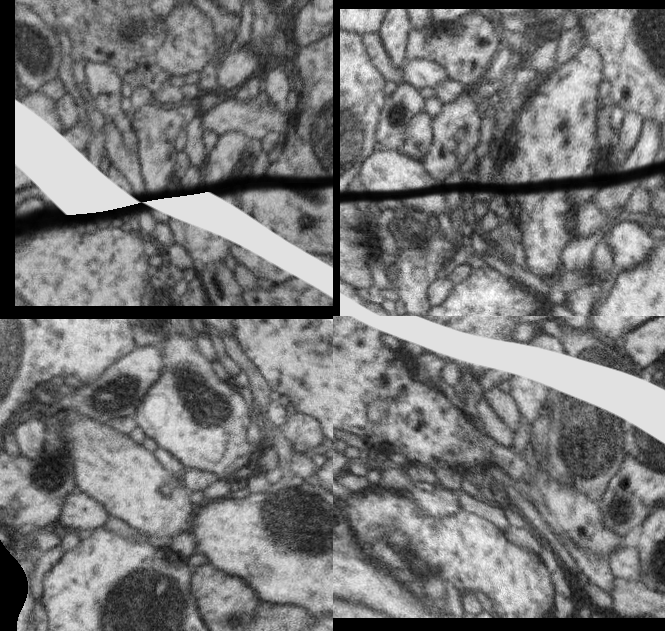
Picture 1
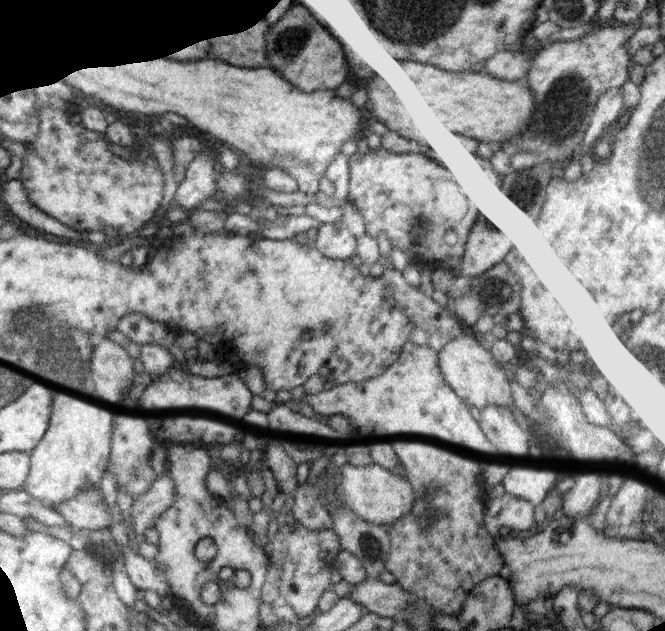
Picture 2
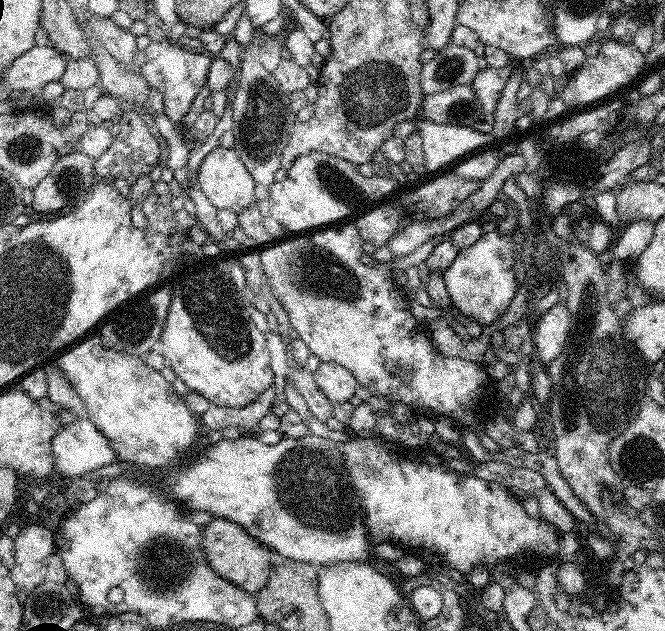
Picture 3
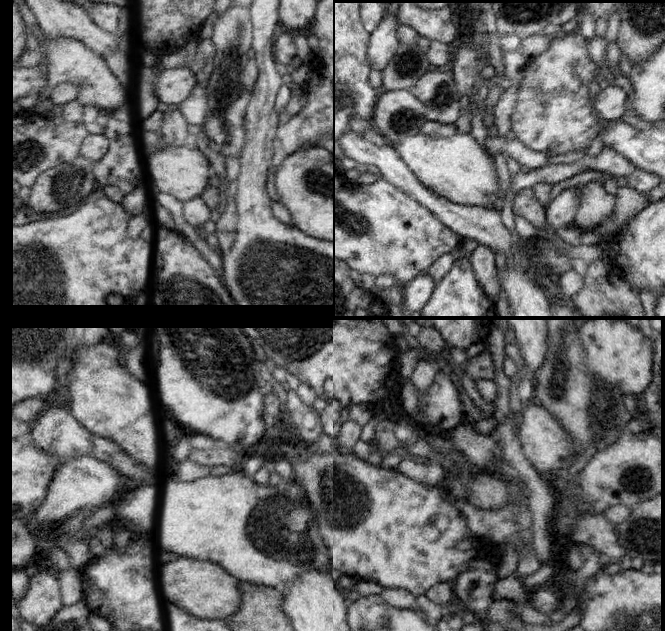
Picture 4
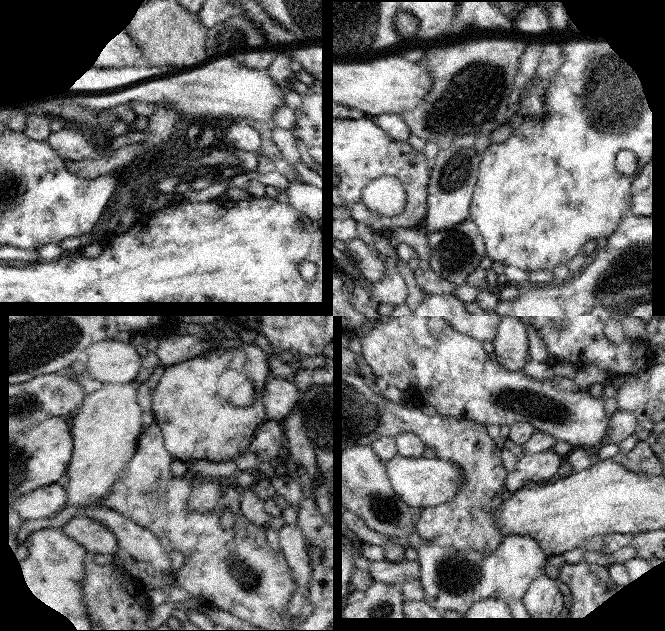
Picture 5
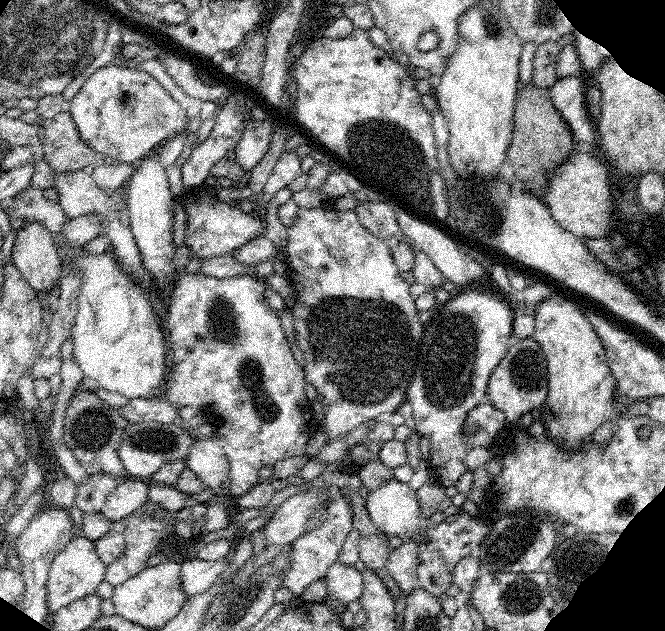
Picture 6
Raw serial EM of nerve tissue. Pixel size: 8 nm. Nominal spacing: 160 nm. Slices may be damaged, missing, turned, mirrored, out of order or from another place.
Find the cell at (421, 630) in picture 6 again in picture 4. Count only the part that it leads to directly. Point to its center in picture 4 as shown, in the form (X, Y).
(70, 63)

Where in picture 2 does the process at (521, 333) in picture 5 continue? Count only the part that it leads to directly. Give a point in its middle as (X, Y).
(499, 426)

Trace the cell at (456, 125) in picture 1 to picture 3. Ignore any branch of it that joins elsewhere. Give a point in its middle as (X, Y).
(489, 84)

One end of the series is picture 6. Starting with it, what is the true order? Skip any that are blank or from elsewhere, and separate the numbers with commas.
6, 4, 3, 1, 2, 5

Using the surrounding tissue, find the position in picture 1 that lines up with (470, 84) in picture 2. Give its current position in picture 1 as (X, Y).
(129, 509)

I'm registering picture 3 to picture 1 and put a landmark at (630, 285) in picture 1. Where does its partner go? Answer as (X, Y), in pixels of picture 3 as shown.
(653, 243)

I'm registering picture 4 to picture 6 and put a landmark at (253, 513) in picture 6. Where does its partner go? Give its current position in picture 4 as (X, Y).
(284, 95)

